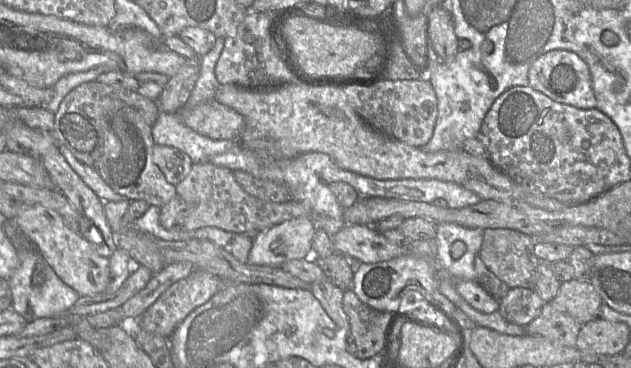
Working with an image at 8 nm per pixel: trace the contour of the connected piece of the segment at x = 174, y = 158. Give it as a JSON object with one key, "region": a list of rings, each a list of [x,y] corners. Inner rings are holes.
{"region":[[[155,144],[153,161],[166,180],[175,187],[182,182],[193,167],[191,158],[184,152],[169,146]]]}

